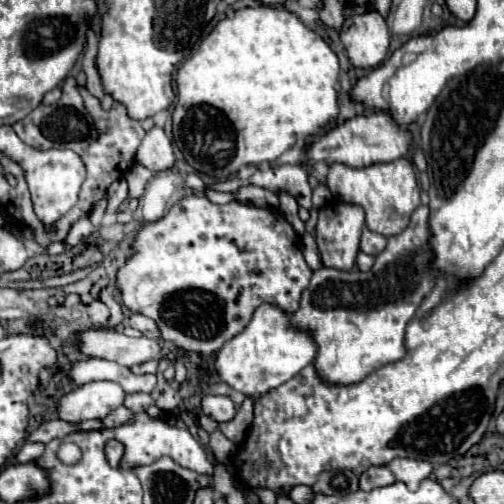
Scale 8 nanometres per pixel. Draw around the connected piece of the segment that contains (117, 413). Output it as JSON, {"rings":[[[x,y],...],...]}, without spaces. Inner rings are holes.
{"rings":[[[119,407],[119,409],[111,411],[107,417],[103,417],[101,423],[103,423],[103,427],[117,427],[117,425],[129,423],[131,417],[133,417],[133,413],[127,407]]]}

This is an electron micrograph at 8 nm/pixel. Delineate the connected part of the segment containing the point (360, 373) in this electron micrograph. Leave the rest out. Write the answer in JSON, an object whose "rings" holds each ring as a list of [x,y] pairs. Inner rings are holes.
{"rings":[[[407,229],[401,233],[403,249],[399,251],[399,235],[389,237],[387,247],[375,257],[375,265],[371,271],[339,271],[321,267],[313,271],[309,287],[301,293],[301,305],[291,315],[291,327],[299,331],[309,331],[317,355],[315,355],[315,371],[327,385],[355,385],[363,381],[373,369],[381,365],[399,361],[405,355],[403,335],[407,323],[413,319],[415,309],[429,295],[435,283],[435,273],[429,267],[433,253],[429,251],[429,231],[427,229]]]}

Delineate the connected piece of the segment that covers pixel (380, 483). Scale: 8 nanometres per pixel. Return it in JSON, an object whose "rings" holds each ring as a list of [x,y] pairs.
{"rings":[[[369,467],[359,479],[361,479],[361,489],[363,491],[371,491],[371,489],[377,489],[377,487],[387,487],[387,485],[393,485],[397,481],[395,475],[387,467]]]}

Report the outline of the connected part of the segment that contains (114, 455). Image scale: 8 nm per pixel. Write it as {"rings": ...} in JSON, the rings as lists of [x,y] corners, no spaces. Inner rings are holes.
{"rings":[[[111,441],[111,445],[107,445],[107,461],[111,461],[111,465],[119,465],[119,457],[123,457],[123,445],[119,445],[119,441]]]}

